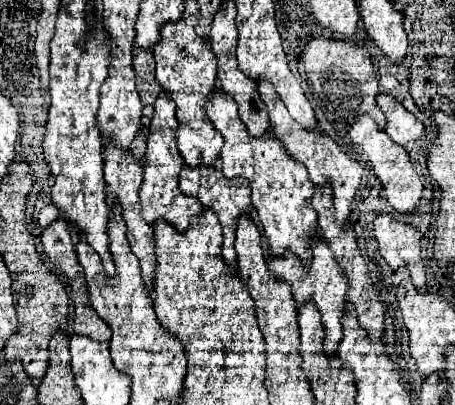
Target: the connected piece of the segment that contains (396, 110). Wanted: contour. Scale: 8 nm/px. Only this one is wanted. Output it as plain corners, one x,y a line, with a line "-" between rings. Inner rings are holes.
379,94
377,96
377,106
387,116
385,132
391,136
393,142
397,142
401,146
409,146
409,142
423,136
421,120
417,120
411,112
407,112
393,96

